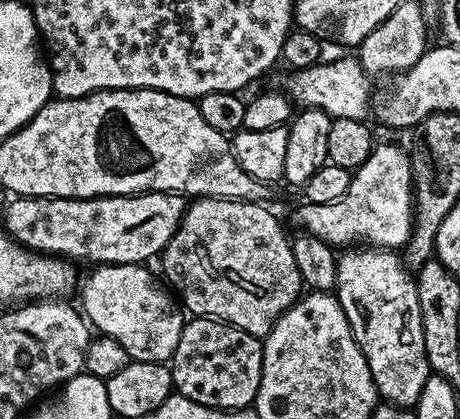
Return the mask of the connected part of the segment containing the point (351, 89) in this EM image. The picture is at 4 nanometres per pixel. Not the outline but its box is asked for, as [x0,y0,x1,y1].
[284,56,370,120]

